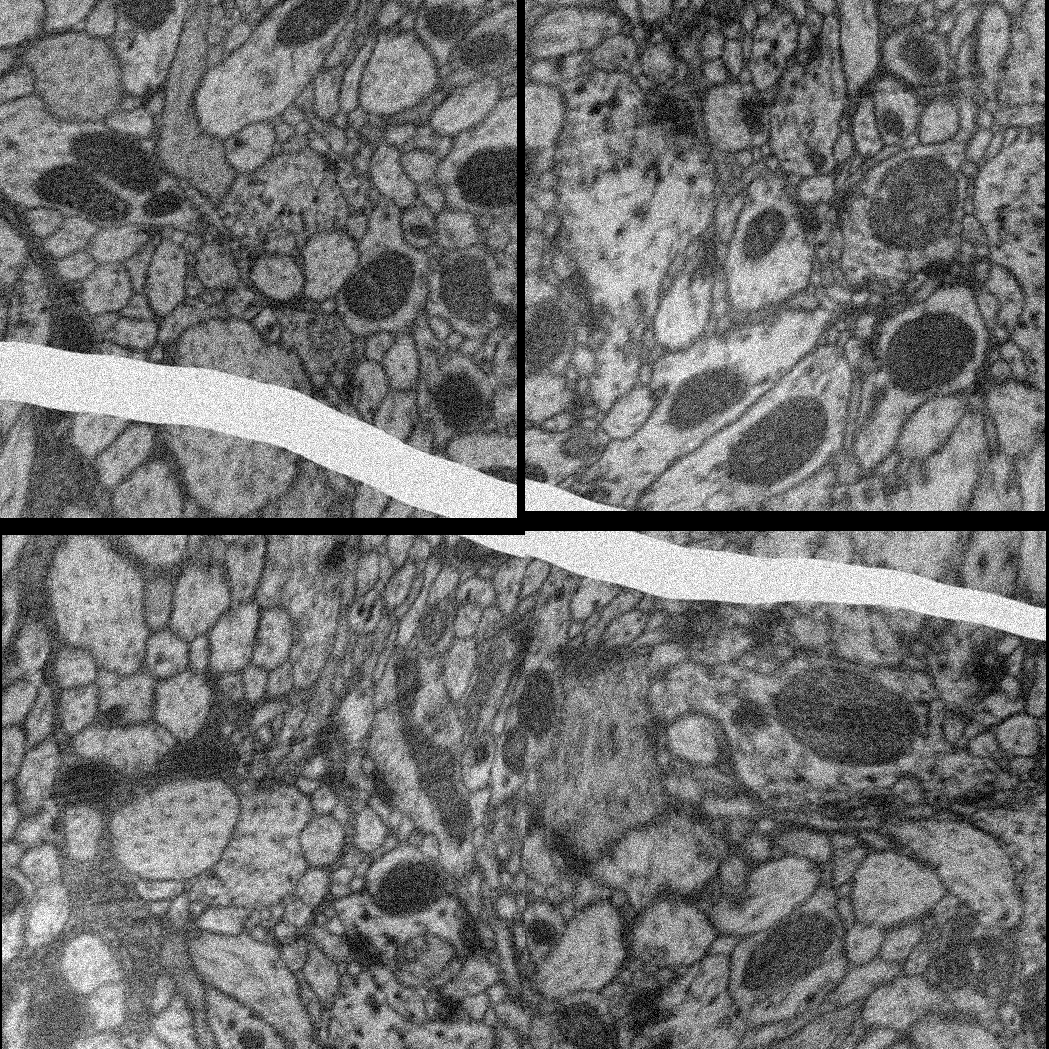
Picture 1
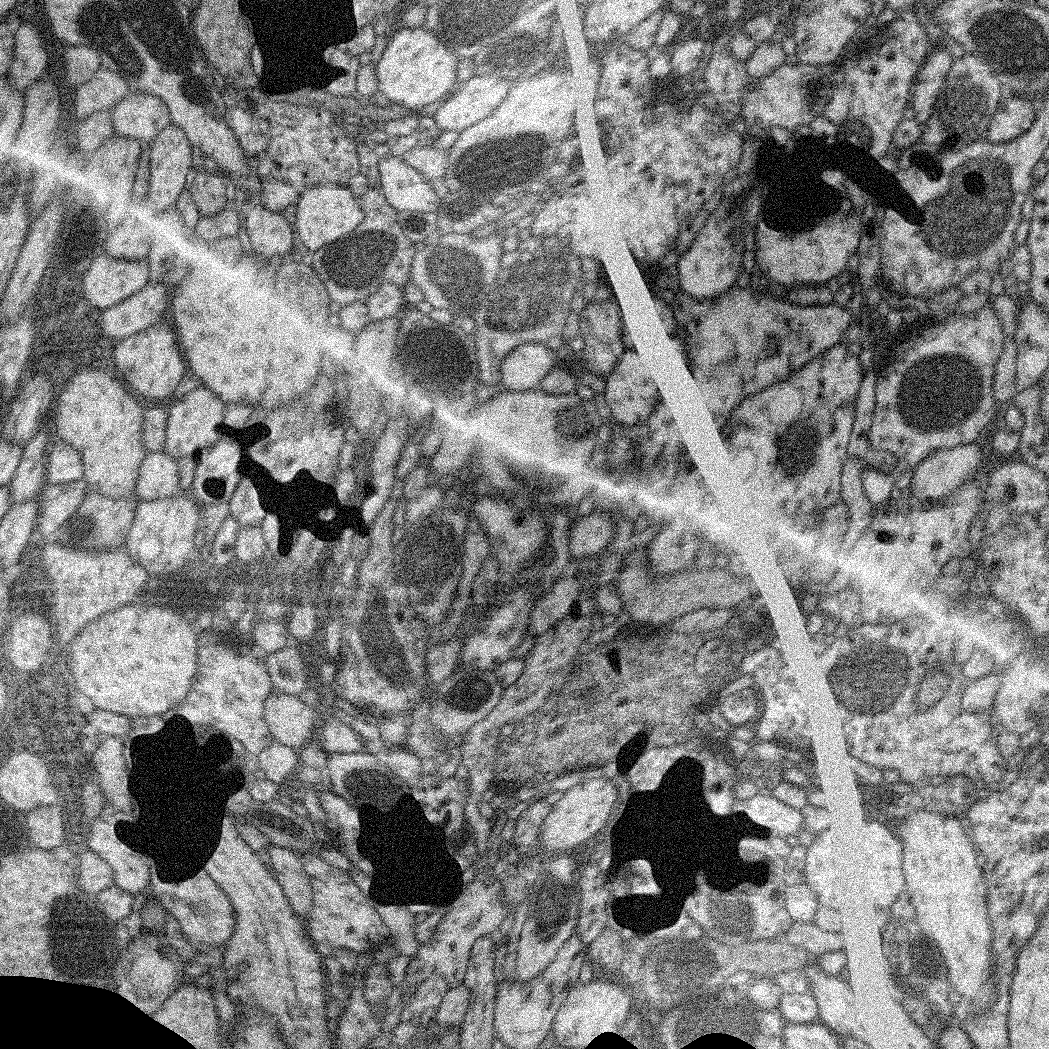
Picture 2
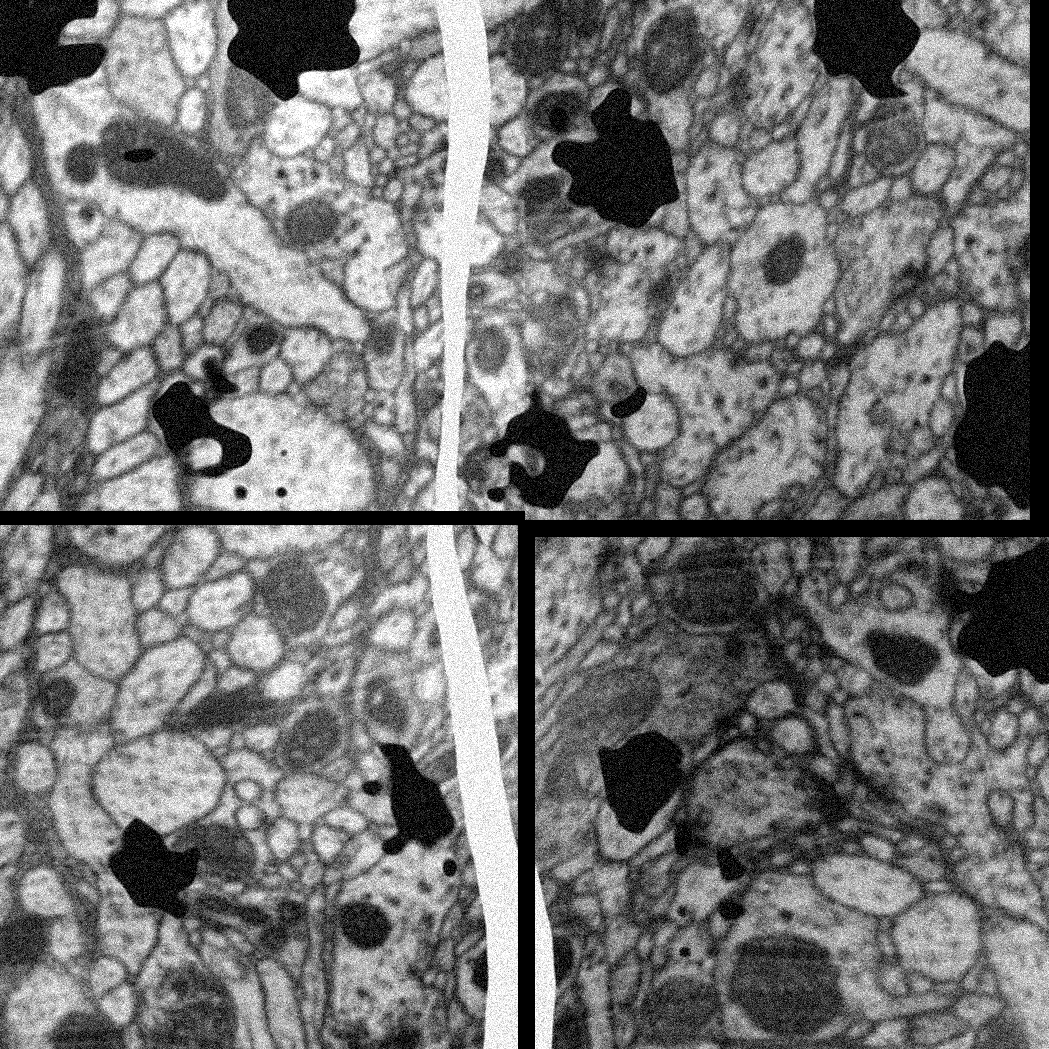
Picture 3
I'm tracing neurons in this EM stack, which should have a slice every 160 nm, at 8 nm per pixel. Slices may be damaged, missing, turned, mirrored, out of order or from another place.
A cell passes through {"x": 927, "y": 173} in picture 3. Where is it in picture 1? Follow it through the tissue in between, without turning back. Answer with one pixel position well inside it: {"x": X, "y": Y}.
{"x": 940, "y": 121}

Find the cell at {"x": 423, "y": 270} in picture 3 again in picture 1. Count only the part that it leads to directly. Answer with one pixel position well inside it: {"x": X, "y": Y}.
{"x": 401, "y": 364}

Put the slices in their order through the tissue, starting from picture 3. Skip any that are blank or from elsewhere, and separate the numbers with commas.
3, 2, 1

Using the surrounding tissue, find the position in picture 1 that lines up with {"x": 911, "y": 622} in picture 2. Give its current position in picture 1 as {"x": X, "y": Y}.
{"x": 892, "y": 678}

